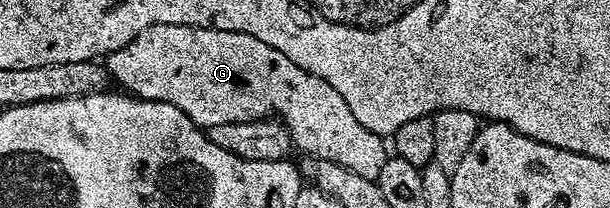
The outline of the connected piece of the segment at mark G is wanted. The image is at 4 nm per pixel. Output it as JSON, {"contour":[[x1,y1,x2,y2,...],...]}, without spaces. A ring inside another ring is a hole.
{"contour":[[153,24,136,34,136,38,128,42,128,46,105,57,104,67,109,77,124,84,129,93,143,100,168,102,184,110,184,114,188,114,192,122,206,130,224,122,277,118,290,131,293,147,297,151,299,148,306,152,302,154,317,161,336,162,352,170,352,174,360,174,360,178,373,181,377,181,380,170,384,170,384,162,388,159,387,141,372,130,360,126,348,102,344,102,344,98,340,98,340,94,336,94,336,90,328,86,324,78,308,74,308,70,296,66,292,58,284,58,280,50,268,46,268,42,260,42,260,38,252,38,252,34,219,28,193,28,183,24]]}

